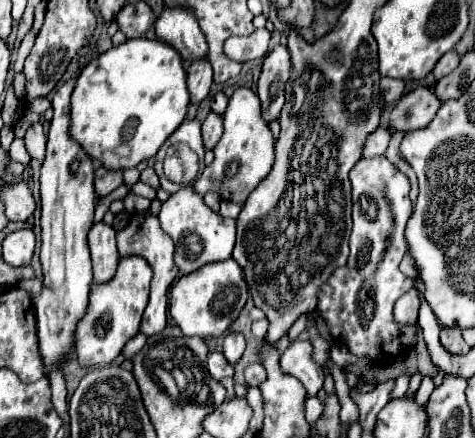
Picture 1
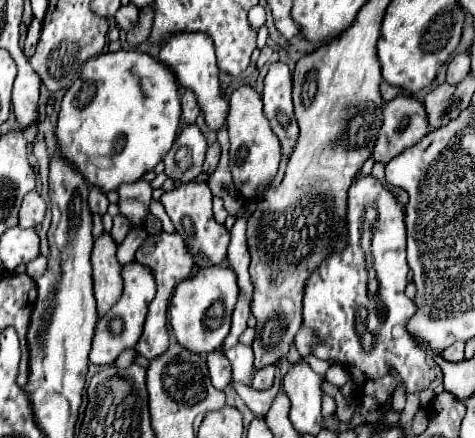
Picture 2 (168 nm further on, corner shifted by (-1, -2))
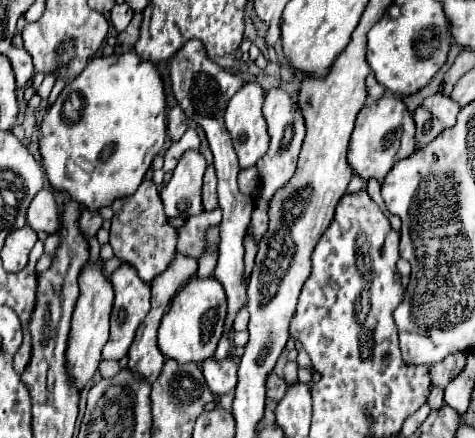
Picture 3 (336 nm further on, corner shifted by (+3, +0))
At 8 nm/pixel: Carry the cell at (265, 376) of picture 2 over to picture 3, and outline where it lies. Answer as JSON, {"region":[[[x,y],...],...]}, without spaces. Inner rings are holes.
{"region":[[[270,373],[266,379],[266,397],[280,401],[280,397],[284,397],[286,391],[286,381],[280,379],[276,373]]]}

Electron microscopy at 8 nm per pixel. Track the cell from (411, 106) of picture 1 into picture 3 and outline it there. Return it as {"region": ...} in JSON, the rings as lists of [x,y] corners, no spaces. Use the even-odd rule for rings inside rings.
{"region":[[[384,95],[378,101],[368,101],[356,119],[348,149],[348,163],[352,165],[354,173],[358,173],[362,179],[376,177],[378,181],[382,181],[396,161],[408,157],[416,149],[414,133],[416,127],[412,113],[406,109],[400,97]]]}

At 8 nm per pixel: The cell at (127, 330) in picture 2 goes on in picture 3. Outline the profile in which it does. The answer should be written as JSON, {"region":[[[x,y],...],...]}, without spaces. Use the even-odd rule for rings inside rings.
{"region":[[[122,263],[114,273],[112,273],[112,285],[114,285],[114,307],[112,307],[112,317],[110,317],[110,339],[106,341],[102,349],[102,359],[122,359],[128,353],[128,347],[134,341],[138,325],[144,321],[144,317],[150,311],[150,285],[140,281],[136,269],[132,265]]]}

